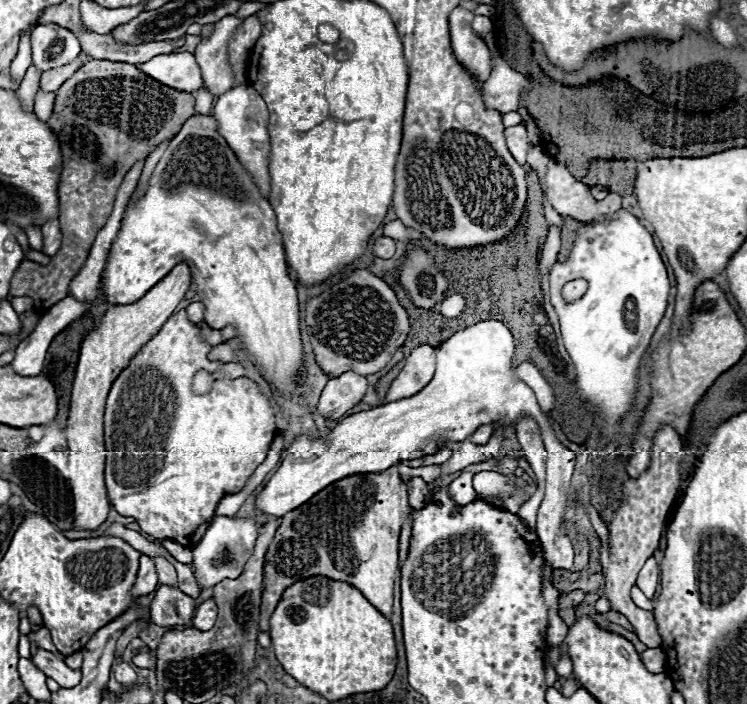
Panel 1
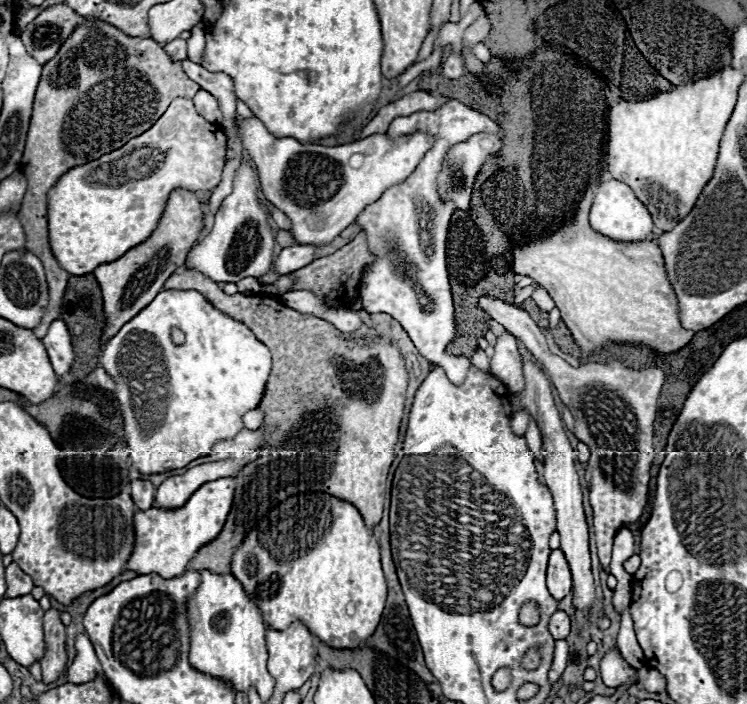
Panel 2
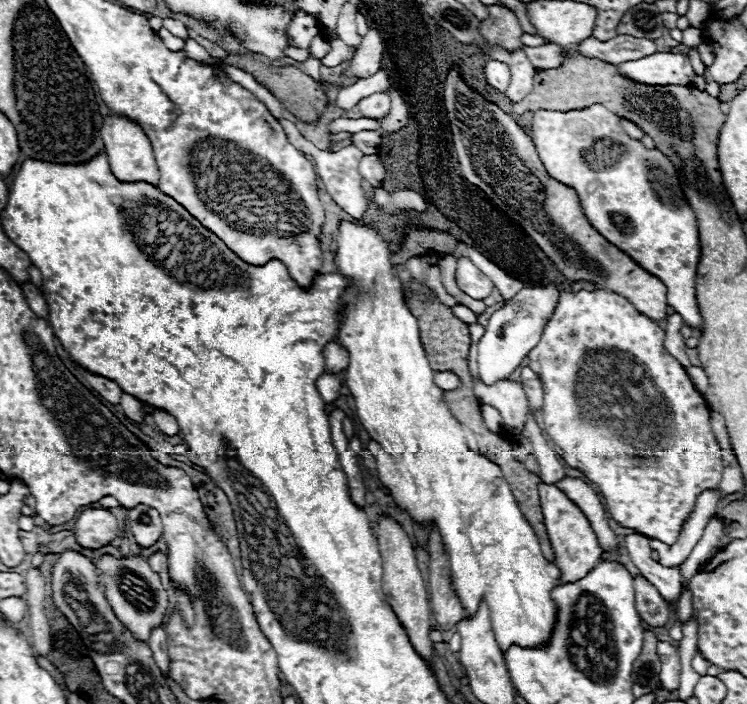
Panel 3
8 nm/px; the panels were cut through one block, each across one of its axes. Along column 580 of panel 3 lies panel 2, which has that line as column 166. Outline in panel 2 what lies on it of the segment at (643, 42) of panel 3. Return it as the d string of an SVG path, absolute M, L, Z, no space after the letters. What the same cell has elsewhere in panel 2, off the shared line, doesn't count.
M174 38L166 44L162 44L162 48L166 50L166 54L172 58L172 60L186 60L186 50L184 50L184 40L182 38Z

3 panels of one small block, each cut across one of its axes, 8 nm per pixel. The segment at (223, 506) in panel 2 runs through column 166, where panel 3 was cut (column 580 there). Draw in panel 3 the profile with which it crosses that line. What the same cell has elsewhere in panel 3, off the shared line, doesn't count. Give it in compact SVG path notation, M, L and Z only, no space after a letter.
M540 482L538 496L540 496L540 506L542 506L542 514L544 514L546 532L548 532L548 538L552 542L554 554L556 554L554 564L562 572L562 584L584 578L600 562L600 556L604 554L588 518L582 514L582 510L564 492L560 492L552 484L542 484Z

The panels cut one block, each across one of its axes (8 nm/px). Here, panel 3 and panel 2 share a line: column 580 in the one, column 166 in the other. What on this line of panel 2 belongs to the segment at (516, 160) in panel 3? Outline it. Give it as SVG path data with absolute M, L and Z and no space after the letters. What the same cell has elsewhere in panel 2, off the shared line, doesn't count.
M174 190L168 198L162 220L154 230L154 234L140 246L128 250L116 262L102 264L92 272L100 284L102 300L104 300L106 322L104 322L102 340L100 340L102 346L120 330L120 326L124 326L144 306L148 306L148 302L152 302L152 298L162 290L170 274L186 262L186 256L192 250L192 246L198 242L202 228L204 228L204 214L196 194L186 190Z

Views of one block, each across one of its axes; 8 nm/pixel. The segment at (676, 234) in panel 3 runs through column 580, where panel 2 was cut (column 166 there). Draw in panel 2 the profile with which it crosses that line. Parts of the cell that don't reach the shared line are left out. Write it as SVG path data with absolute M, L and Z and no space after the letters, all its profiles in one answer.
M176 98L172 100L172 104L168 106L168 110L158 118L158 122L146 130L144 134L132 138L132 142L124 144L120 150L114 150L112 154L106 154L104 158L98 158L96 162L88 162L84 166L76 166L76 170L68 170L64 174L64 178L60 178L60 182L56 182L56 186L48 192L48 230L50 230L50 246L52 246L52 252L58 260L58 264L72 276L86 276L90 274L94 268L102 266L102 264L108 264L108 262L114 262L118 260L120 256L124 256L130 248L142 244L144 240L148 240L152 236L152 232L158 228L158 222L162 218L162 212L166 208L166 202L170 198L170 192L176 190L176 188L182 188L182 190L188 190L188 192L206 192L206 190L212 190L214 186L218 186L218 182L222 180L222 170L224 170L224 162L226 162L226 136L224 132L220 130L218 124L212 124L212 122L206 122L196 110L194 110L194 104L192 100L188 98Z

